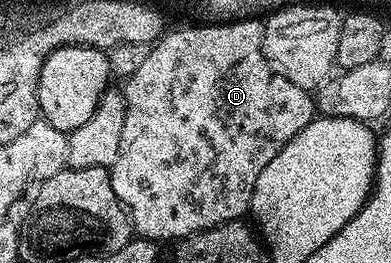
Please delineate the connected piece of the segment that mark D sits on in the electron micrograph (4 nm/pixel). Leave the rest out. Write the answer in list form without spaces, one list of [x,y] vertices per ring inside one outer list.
[[[256,19],[232,21],[228,24],[192,23],[189,29],[165,32],[164,36],[149,48],[142,67],[138,67],[138,71],[134,71],[134,75],[130,75],[123,82],[122,92],[126,113],[118,139],[118,159],[114,159],[110,166],[114,195],[118,195],[121,205],[127,209],[128,220],[131,221],[133,230],[141,238],[157,243],[172,243],[179,238],[221,225],[223,221],[241,220],[245,216],[243,213],[247,214],[250,210],[251,195],[262,169],[314,118],[313,94],[298,87],[298,83],[290,83],[290,79],[283,77],[274,68],[268,56],[264,54],[263,24]]]

